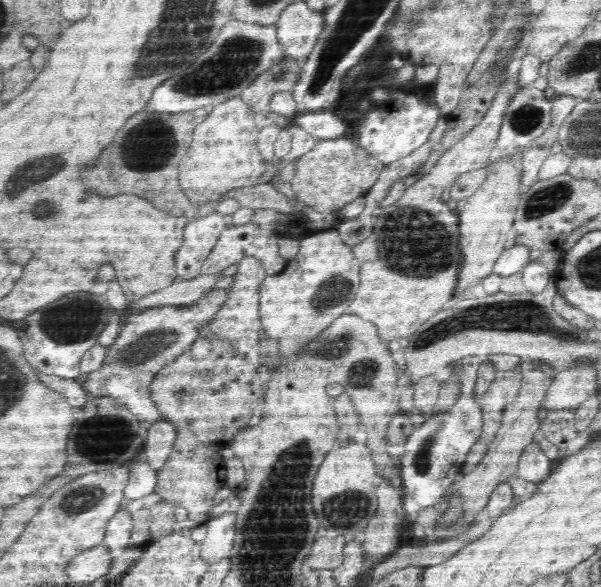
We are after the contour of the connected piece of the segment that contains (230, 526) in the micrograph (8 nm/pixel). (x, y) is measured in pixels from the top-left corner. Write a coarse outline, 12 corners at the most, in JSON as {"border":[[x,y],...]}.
{"border":[[222,514],[206,524],[202,560],[230,556],[236,514]]}

